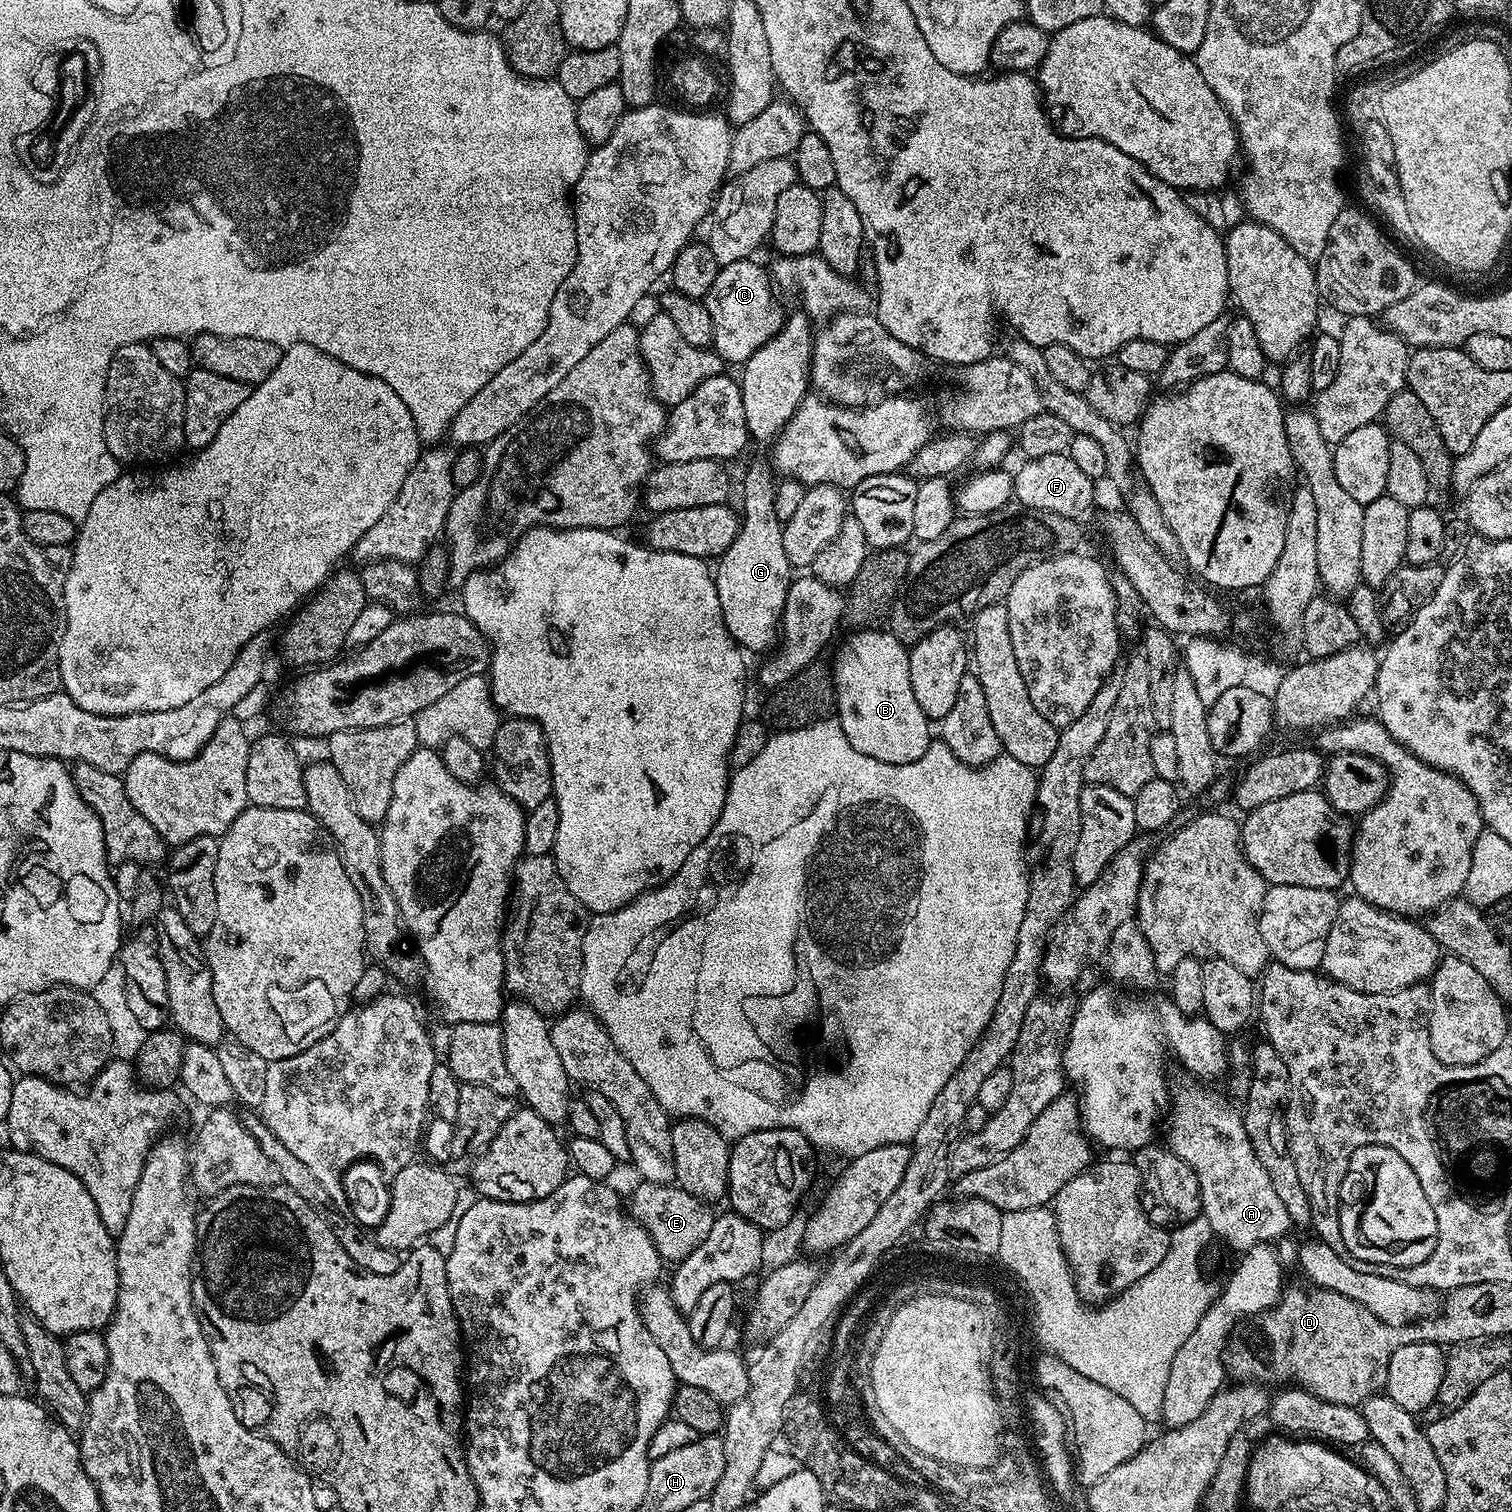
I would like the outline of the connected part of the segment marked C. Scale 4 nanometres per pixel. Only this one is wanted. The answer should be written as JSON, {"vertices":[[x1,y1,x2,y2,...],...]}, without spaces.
{"vertices":[[749,258,723,265,718,278,714,278,714,286,710,286,702,301,712,323,711,347,729,365,743,365,744,361,752,358,754,350,770,342,784,327,786,312,780,309,776,301,777,289,769,273,765,269,763,272,756,262]]}

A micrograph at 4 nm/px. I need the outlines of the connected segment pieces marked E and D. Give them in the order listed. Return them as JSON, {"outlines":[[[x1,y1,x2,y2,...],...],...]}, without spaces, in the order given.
{"outlines":[[[645,1180,637,1185,632,1192,630,1215,632,1219,639,1222,642,1230,646,1230,646,1234,650,1234,661,1261,684,1260,688,1254,697,1250,702,1242,706,1242,710,1226,714,1225,716,1220,711,1203,694,1198,694,1194,682,1190,675,1183,655,1184]],[[1317,1286,1309,1287,1309,1292,1303,1292,1300,1288,1289,1287,1287,1291,1280,1297,1280,1303,1274,1305,1260,1313,1259,1316,1249,1319,1247,1322,1241,1323,1236,1331,1228,1337,1228,1345,1224,1351,1224,1371,1229,1377,1233,1376,1236,1382,1251,1382,1261,1386,1273,1386,1272,1384,1280,1384,1276,1386,1292,1385,1298,1388,1304,1388,1310,1394,1314,1394,1318,1398,1322,1398,1326,1402,1338,1402,1342,1406,1350,1406,1351,1408,1363,1405,1363,1400,1368,1400,1372,1396,1375,1388,1378,1390,1384,1388,1386,1382,1386,1374,1390,1370,1390,1358,1394,1358,1394,1350,1398,1350,1400,1345,1405,1343,1406,1336,1403,1336,1401,1329,1395,1324,1387,1324,1377,1318,1366,1306,1354,1302,1350,1298,1346,1298,1342,1294,1338,1294,1334,1290,1319,1288]]]}

